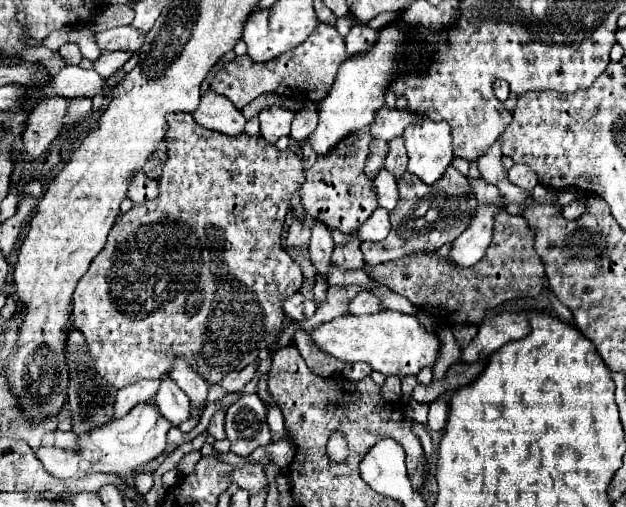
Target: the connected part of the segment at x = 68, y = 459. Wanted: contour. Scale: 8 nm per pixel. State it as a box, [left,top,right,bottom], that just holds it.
[37,402,169,484]

